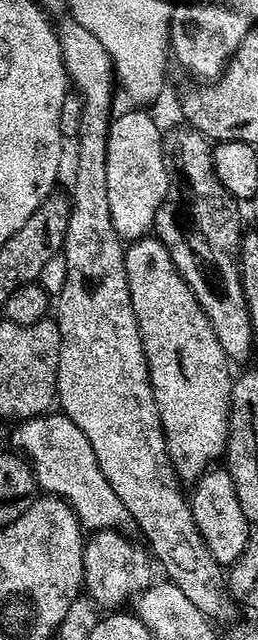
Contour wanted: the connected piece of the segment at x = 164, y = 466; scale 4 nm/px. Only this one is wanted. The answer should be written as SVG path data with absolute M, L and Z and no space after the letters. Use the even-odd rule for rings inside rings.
M66 18L59 24L57 37L61 43L65 73L68 74L70 85L75 92L77 88L76 95L82 104L82 126L75 139L77 173L73 176L73 196L71 195L69 205L69 221L63 249L67 262L67 282L55 298L55 323L61 335L56 403L60 411L67 418L71 418L71 422L75 422L79 430L83 430L87 442L91 442L91 450L95 450L95 460L99 462L99 470L103 470L103 478L111 482L111 490L119 494L119 502L127 506L132 523L141 527L146 540L144 543L152 559L159 565L160 571L162 568L166 572L162 573L169 583L179 586L183 595L195 606L199 606L199 610L208 616L210 621L233 622L238 619L239 608L229 594L226 573L223 566L213 559L211 550L207 550L207 542L203 534L199 534L199 526L195 526L190 501L186 493L185 496L181 493L183 484L177 479L177 472L169 457L159 418L159 406L155 402L155 394L149 381L149 367L135 310L131 306L131 290L125 269L126 245L111 222L111 205L107 203L107 138L111 113L114 111L113 59L109 57L109 51L105 49L103 42L99 42L99 38L91 34L91 30L79 26L79 22L72 18Z

